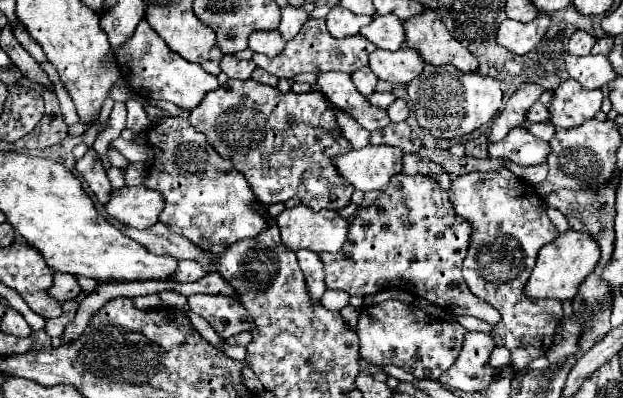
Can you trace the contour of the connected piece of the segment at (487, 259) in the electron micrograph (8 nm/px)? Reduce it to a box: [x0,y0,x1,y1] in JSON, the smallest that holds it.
[449,170,563,370]

